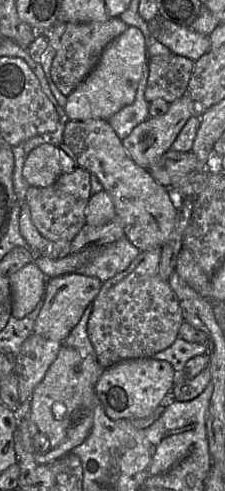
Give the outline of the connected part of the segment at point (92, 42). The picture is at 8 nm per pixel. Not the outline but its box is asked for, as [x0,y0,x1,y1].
[51,17,127,96]

